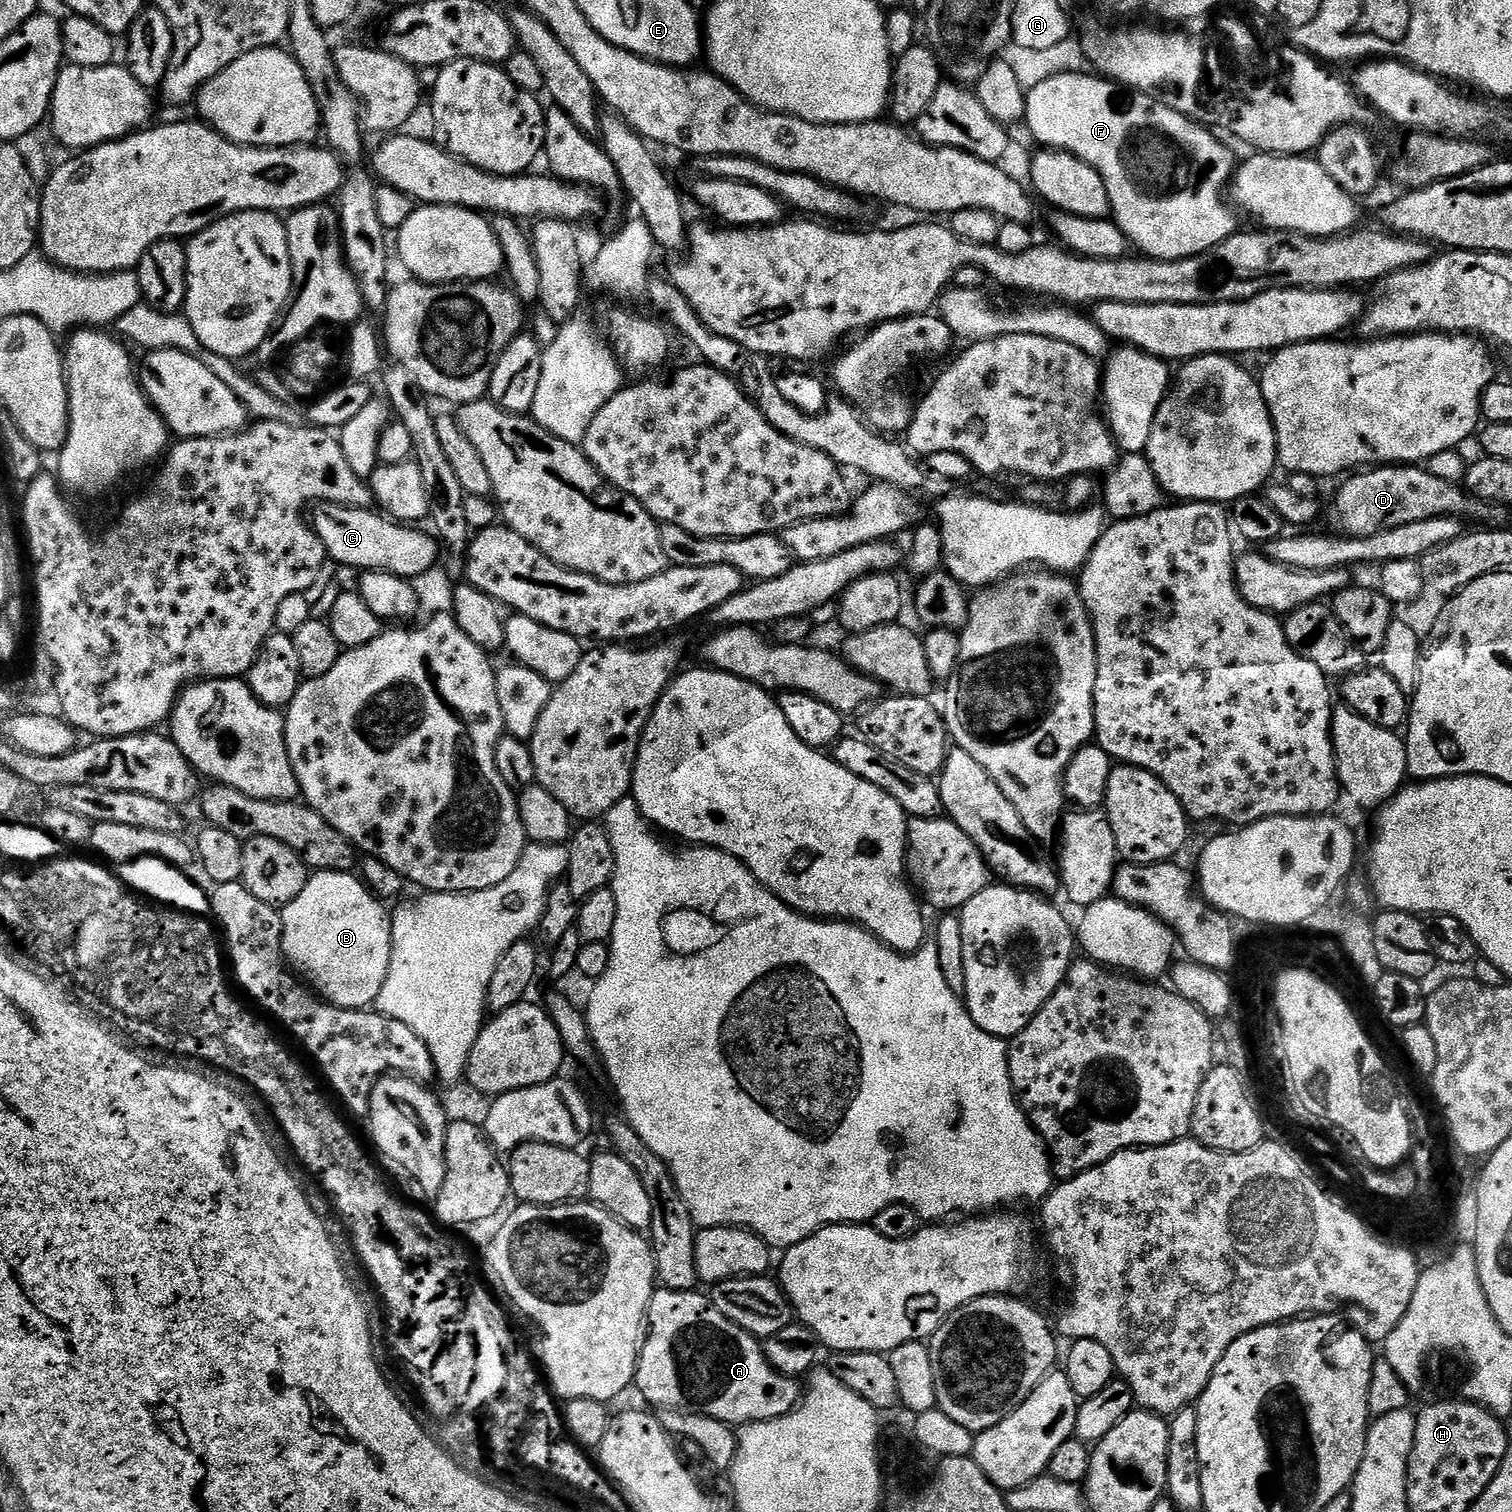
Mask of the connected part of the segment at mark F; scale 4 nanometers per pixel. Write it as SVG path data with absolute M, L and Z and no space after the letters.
M1084 72L1059 73L1057 76L1046 78L1044 82L1033 88L1027 89L1023 123L1028 124L1030 130L1034 130L1037 145L1047 146L1049 149L1061 152L1069 152L1071 156L1076 156L1082 162L1086 162L1103 178L1108 191L1111 219L1115 220L1117 226L1122 230L1122 234L1128 239L1129 245L1135 251L1137 248L1140 251L1137 253L1143 254L1145 257L1153 260L1185 260L1191 256L1203 256L1211 248L1221 244L1223 240L1235 236L1238 231L1237 213L1234 211L1233 205L1226 199L1226 189L1234 176L1234 163L1232 164L1232 152L1219 140L1221 137L1213 134L1205 125L1196 123L1188 116L1183 116L1177 108L1169 106L1163 99L1157 98L1155 95L1129 90L1099 74L1088 75Z

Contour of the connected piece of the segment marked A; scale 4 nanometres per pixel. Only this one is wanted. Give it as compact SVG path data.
M661 1287L653 1291L650 1302L648 1303L648 1315L646 1317L646 1335L643 1337L640 1346L640 1360L636 1363L636 1378L634 1381L635 1391L640 1391L652 1404L657 1404L660 1408L667 1410L679 1410L685 1414L703 1414L714 1418L718 1422L729 1426L743 1426L746 1424L757 1424L763 1420L773 1420L779 1416L785 1416L788 1412L793 1412L796 1405L802 1399L802 1384L799 1379L784 1376L766 1358L761 1341L757 1337L750 1335L746 1330L742 1330L730 1318L723 1316L716 1309L711 1299L707 1295L699 1296L699 1291L675 1292L669 1288Z

